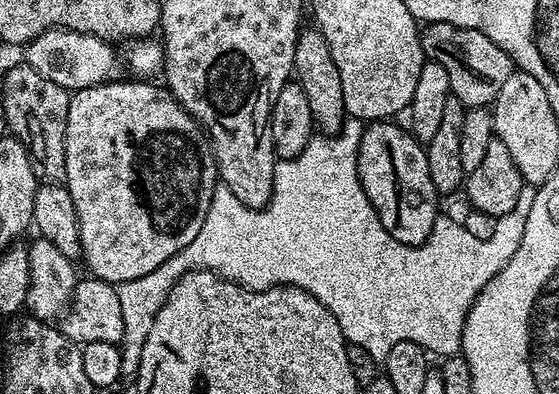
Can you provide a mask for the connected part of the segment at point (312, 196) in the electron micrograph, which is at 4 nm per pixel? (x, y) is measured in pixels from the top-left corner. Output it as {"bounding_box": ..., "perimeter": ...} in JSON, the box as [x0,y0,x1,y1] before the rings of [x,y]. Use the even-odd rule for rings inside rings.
{"bounding_box":[116,118,537,377],"perimeter":[[[351,118],[345,119],[344,125],[340,128],[339,132],[335,134],[313,135],[312,140],[306,146],[306,150],[302,150],[302,154],[298,154],[293,160],[277,159],[276,169],[274,170],[274,190],[272,191],[272,197],[268,199],[267,204],[263,208],[247,208],[245,204],[238,202],[238,198],[234,198],[234,194],[230,194],[228,188],[217,186],[210,198],[210,210],[206,210],[206,222],[202,222],[202,230],[198,230],[194,242],[190,242],[190,246],[186,246],[178,254],[174,254],[166,262],[162,262],[162,266],[158,266],[158,270],[150,270],[150,274],[146,274],[142,278],[134,278],[130,282],[122,282],[116,285],[118,303],[122,306],[122,330],[124,331],[119,343],[120,357],[122,358],[121,377],[135,377],[138,370],[138,362],[142,358],[142,346],[146,342],[146,334],[150,330],[150,326],[154,322],[158,310],[164,305],[172,287],[189,270],[214,272],[221,280],[231,280],[232,283],[239,284],[241,288],[246,288],[253,292],[263,292],[265,288],[274,288],[277,286],[291,286],[293,288],[300,288],[303,292],[309,292],[314,298],[318,298],[318,302],[322,302],[322,306],[326,306],[326,310],[330,310],[330,314],[334,314],[334,318],[342,330],[345,341],[348,344],[362,346],[362,350],[369,352],[377,362],[383,362],[390,354],[390,350],[394,346],[398,346],[398,342],[414,342],[418,346],[422,346],[425,352],[431,354],[433,357],[440,356],[439,358],[447,358],[457,355],[460,352],[462,330],[468,317],[468,311],[472,308],[472,303],[476,301],[481,290],[500,273],[502,266],[506,266],[506,262],[510,262],[510,258],[514,258],[514,250],[518,250],[518,242],[522,242],[522,230],[526,230],[526,218],[530,218],[530,206],[534,206],[537,185],[525,184],[522,194],[518,194],[518,203],[514,205],[514,210],[510,210],[510,214],[497,219],[494,226],[494,236],[488,238],[486,241],[474,238],[464,228],[463,223],[459,219],[451,220],[450,217],[440,214],[437,215],[434,226],[426,238],[426,242],[415,246],[403,244],[402,242],[398,242],[384,229],[382,222],[378,218],[378,214],[374,210],[374,206],[370,206],[370,198],[366,198],[366,194],[362,190],[362,182],[358,178],[358,146],[360,145],[364,129],[365,125],[361,121]]]}

